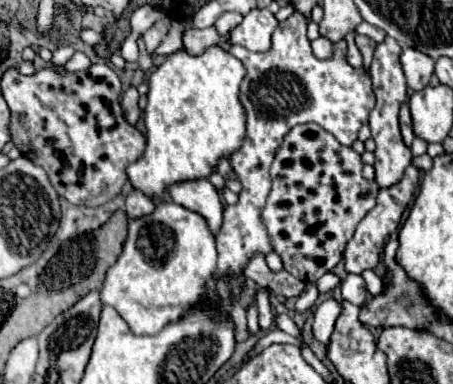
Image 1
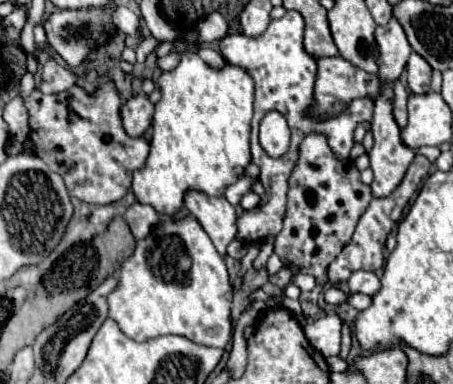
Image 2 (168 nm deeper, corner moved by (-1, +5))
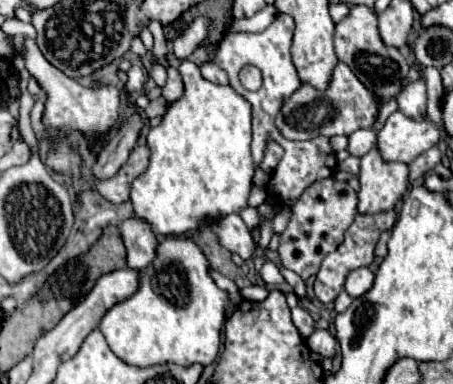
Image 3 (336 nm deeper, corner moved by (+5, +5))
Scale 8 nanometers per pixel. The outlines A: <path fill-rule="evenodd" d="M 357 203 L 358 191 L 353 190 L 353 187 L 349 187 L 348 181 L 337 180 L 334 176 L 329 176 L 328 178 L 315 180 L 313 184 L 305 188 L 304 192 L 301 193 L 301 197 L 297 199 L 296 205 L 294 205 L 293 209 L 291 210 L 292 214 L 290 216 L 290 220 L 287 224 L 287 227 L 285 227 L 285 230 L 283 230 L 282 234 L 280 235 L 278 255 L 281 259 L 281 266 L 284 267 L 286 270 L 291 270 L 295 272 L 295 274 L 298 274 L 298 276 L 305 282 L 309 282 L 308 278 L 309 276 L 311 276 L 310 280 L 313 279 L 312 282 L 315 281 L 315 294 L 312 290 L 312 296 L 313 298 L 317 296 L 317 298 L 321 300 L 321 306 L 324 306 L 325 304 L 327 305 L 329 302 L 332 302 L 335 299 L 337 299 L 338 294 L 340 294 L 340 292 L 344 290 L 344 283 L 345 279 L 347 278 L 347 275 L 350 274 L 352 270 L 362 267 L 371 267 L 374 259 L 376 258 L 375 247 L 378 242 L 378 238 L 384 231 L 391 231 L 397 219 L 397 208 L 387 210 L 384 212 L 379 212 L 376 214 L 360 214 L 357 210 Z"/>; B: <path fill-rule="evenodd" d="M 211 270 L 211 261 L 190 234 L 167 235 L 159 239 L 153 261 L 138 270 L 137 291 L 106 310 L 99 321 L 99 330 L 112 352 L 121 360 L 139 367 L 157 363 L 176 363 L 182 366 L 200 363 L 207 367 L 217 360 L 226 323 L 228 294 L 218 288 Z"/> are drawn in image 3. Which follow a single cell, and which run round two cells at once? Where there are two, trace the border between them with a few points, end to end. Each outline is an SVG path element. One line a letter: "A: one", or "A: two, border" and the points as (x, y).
A: two, border (358, 213), (345, 230), (338, 246), (322, 260), (314, 278)
B: one

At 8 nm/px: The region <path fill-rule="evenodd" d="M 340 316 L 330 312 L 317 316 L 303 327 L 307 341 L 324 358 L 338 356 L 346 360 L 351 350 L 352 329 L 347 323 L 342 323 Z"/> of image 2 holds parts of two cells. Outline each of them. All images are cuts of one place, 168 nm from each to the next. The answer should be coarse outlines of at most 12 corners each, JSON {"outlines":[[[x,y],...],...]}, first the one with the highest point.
{"outlines":[[[333,311],[303,327],[326,359],[341,349],[342,320]],[[342,323],[341,349],[338,358],[346,360],[351,350],[352,329]]]}

